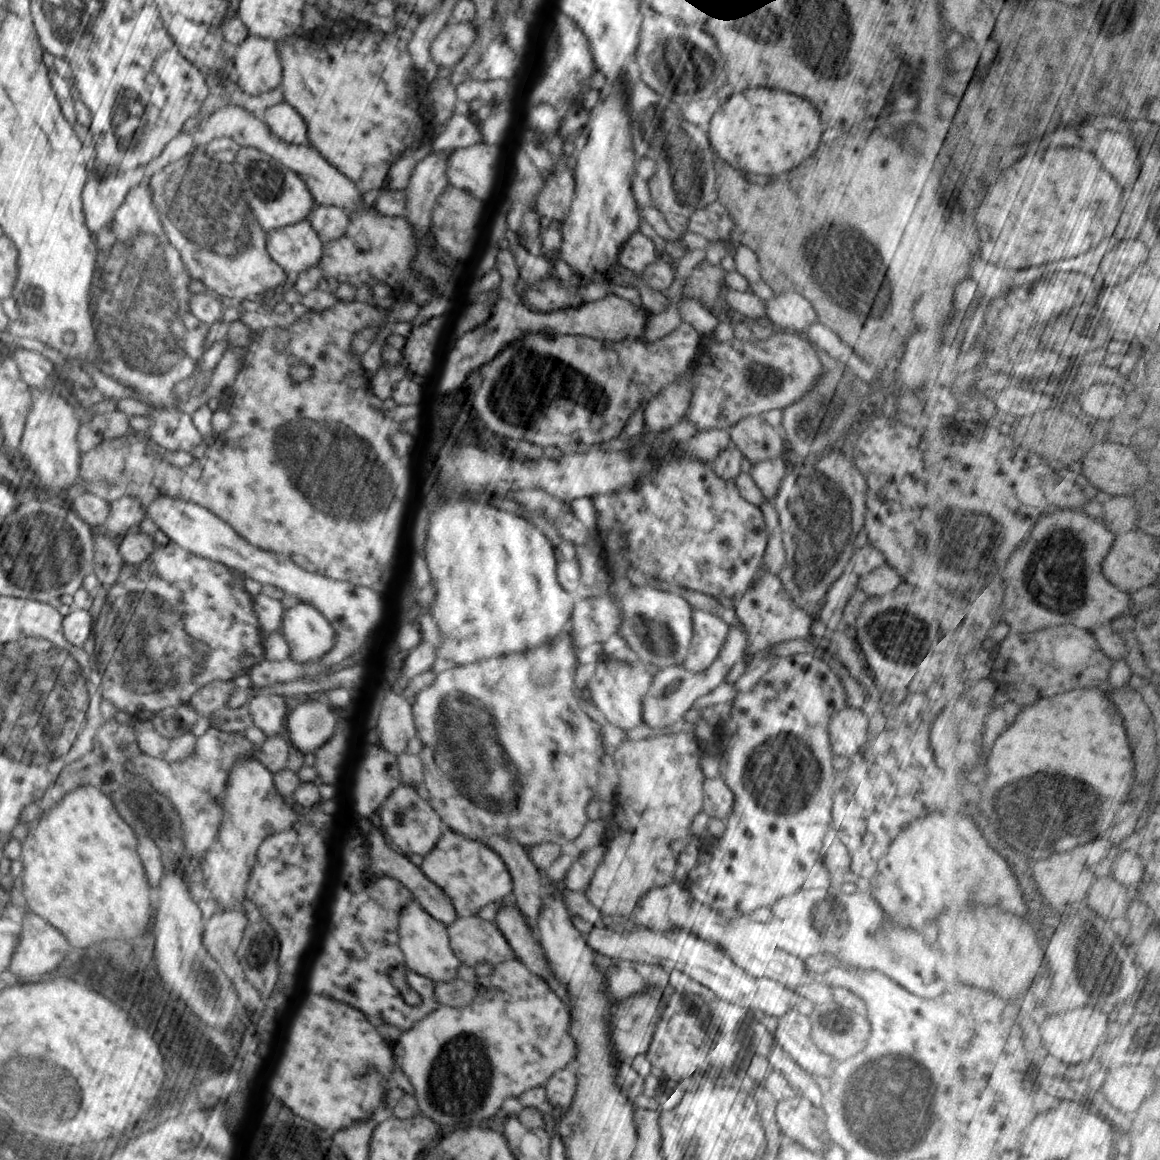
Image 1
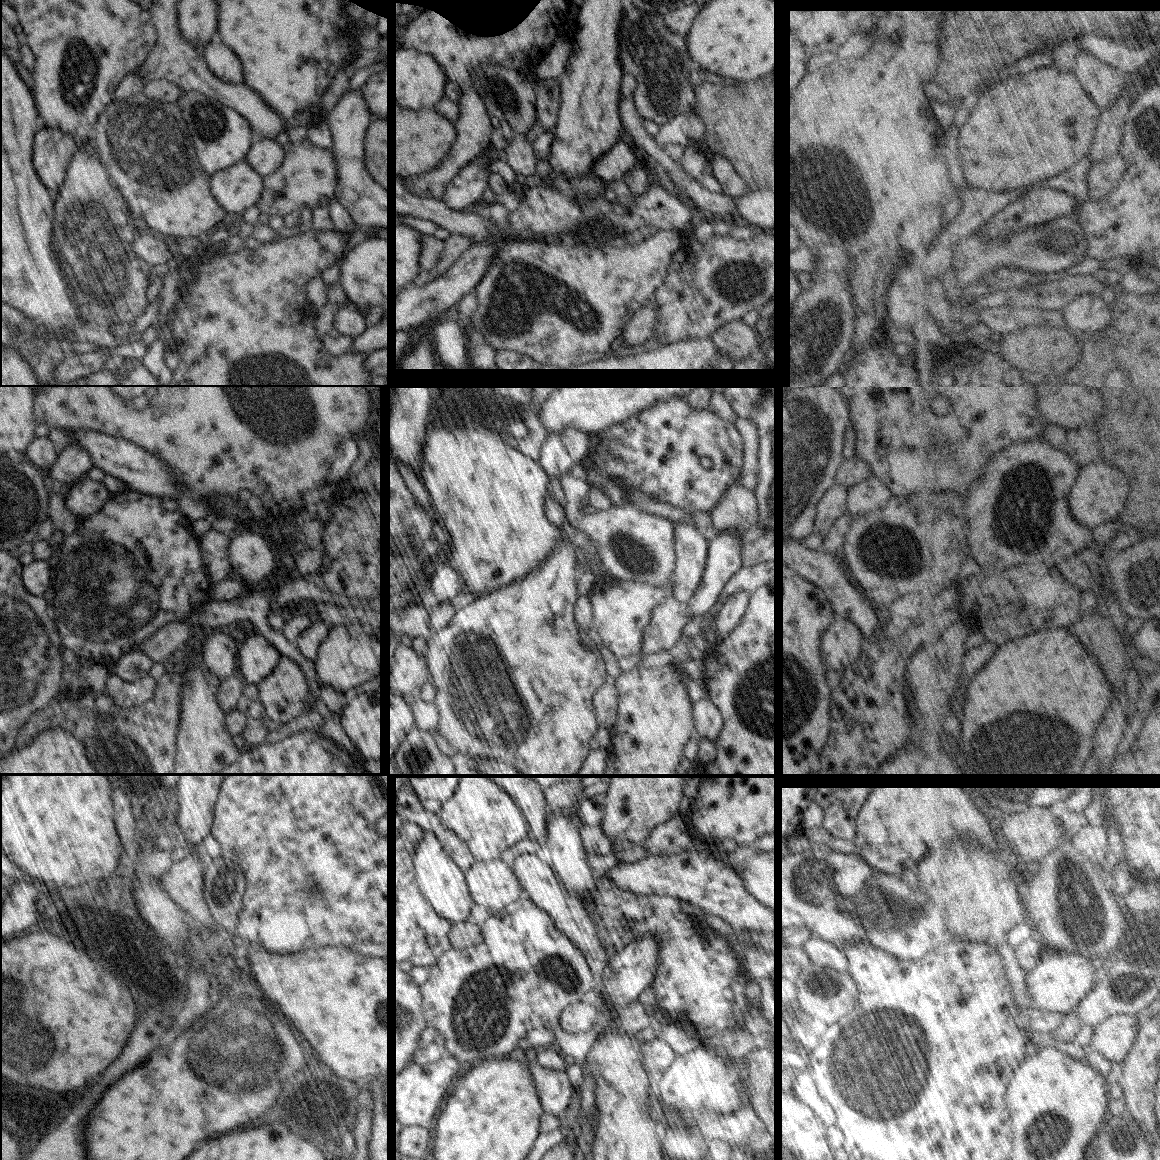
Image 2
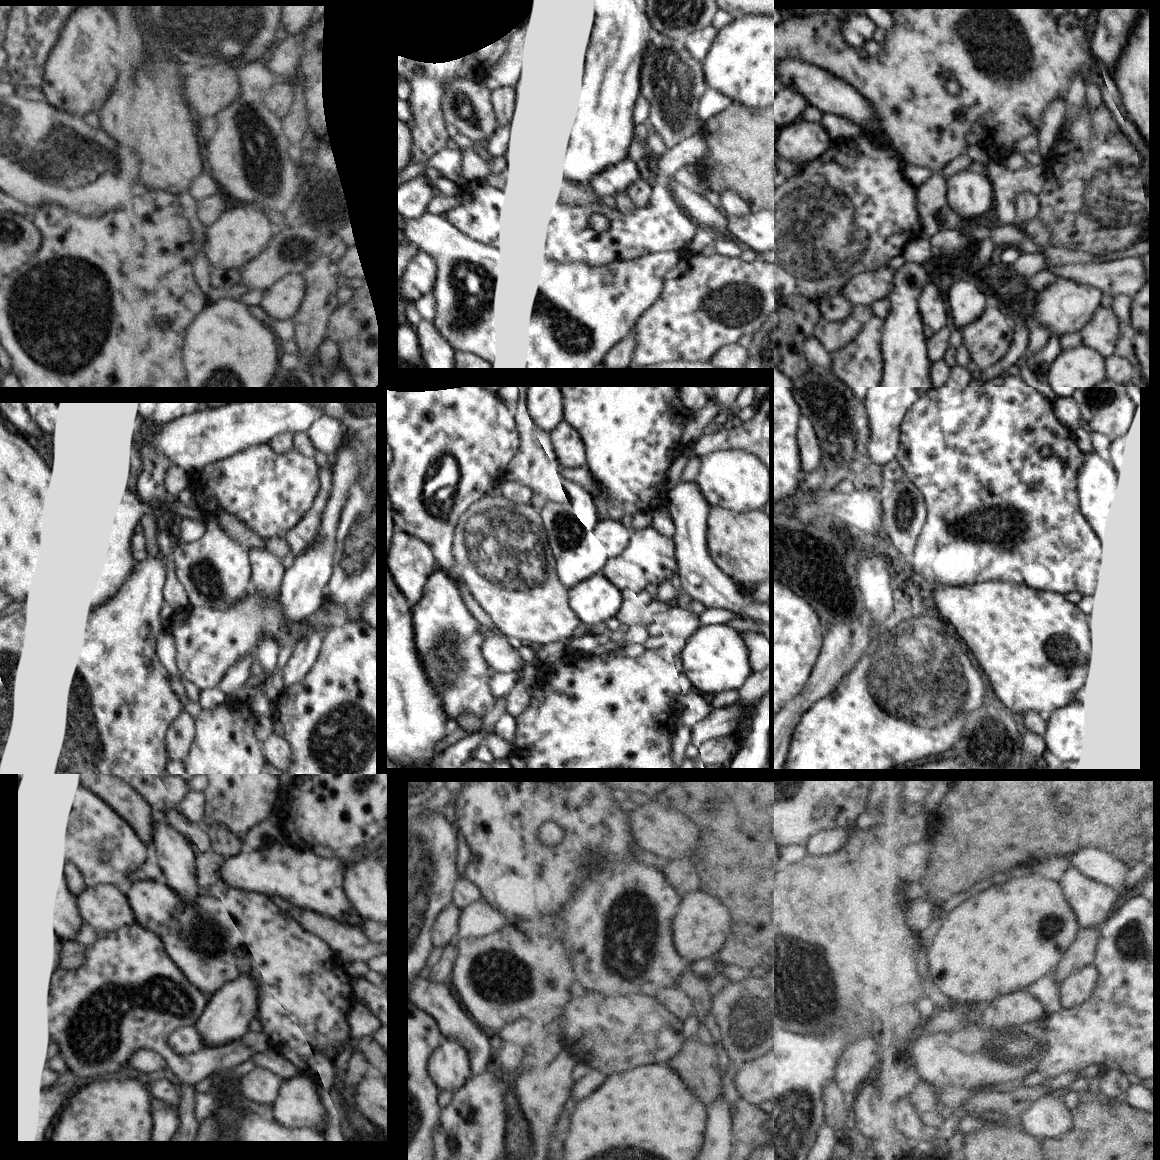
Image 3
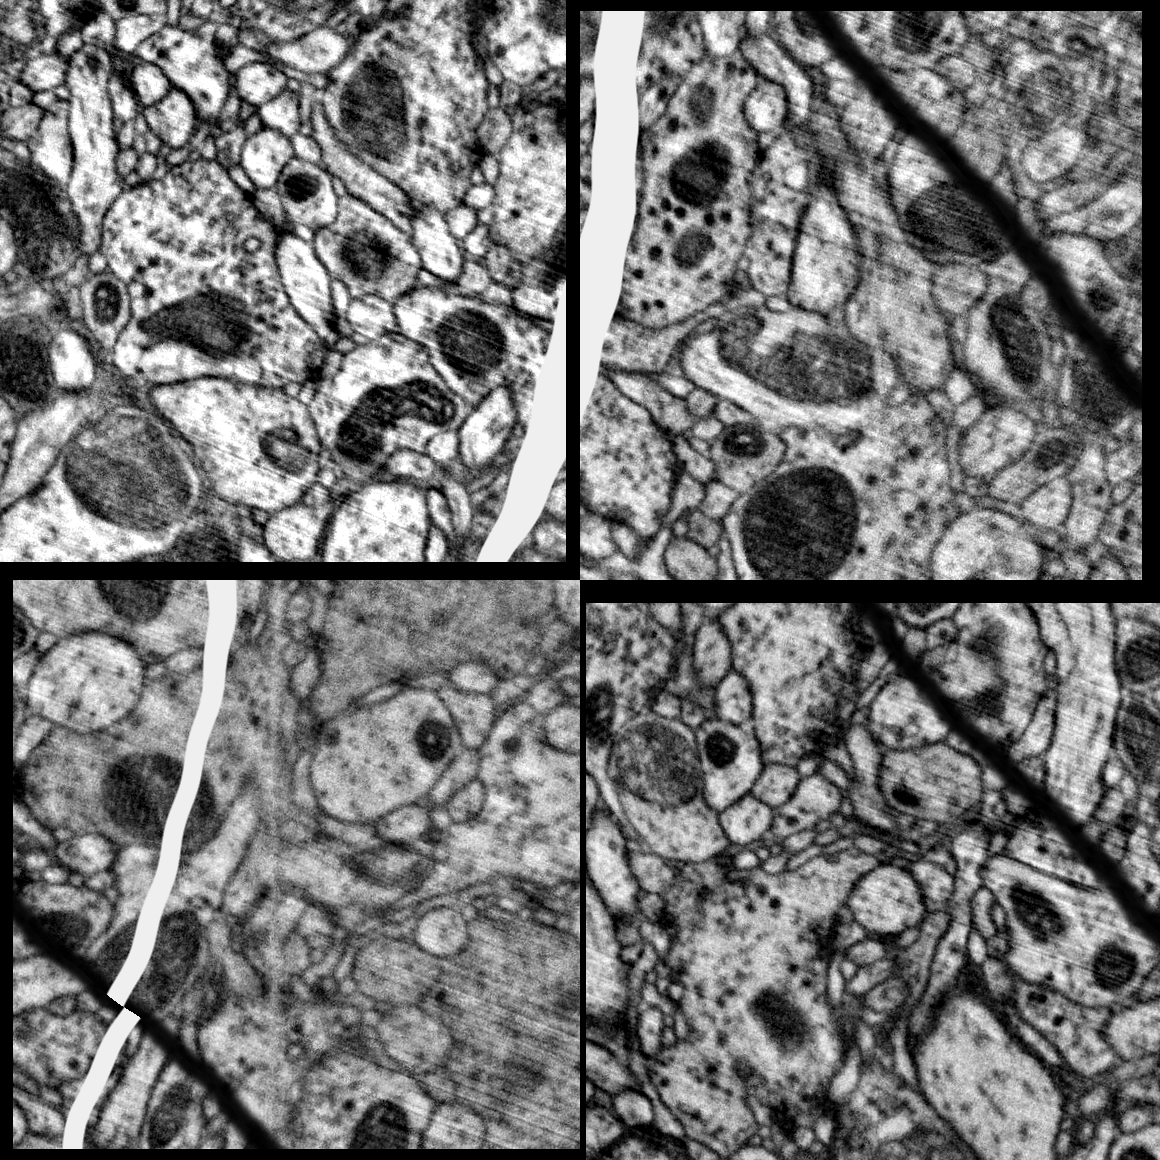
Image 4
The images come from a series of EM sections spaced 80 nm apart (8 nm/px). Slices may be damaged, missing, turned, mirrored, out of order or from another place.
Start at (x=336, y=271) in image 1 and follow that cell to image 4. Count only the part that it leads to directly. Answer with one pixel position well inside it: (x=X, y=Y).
(x=816, y=799)

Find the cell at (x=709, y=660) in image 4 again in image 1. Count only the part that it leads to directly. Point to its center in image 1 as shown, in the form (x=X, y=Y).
(x=257, y=64)

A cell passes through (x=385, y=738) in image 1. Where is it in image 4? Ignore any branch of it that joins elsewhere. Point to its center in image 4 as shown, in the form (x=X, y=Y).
(x=282, y=113)

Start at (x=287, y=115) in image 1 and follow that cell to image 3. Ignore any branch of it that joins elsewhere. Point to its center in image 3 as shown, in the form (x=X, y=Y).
(x=568, y=445)

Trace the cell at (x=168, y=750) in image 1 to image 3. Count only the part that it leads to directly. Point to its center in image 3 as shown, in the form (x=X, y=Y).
(x=834, y=336)

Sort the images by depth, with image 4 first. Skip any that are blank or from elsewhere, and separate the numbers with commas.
4, 3, 2, 1

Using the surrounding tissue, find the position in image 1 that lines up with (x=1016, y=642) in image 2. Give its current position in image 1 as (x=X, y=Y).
(x=1039, y=703)

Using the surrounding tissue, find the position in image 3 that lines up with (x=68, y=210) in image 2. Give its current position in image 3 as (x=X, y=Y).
(x=426, y=613)

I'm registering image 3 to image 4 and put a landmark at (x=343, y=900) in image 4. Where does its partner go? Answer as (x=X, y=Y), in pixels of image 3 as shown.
(x=954, y=1078)

